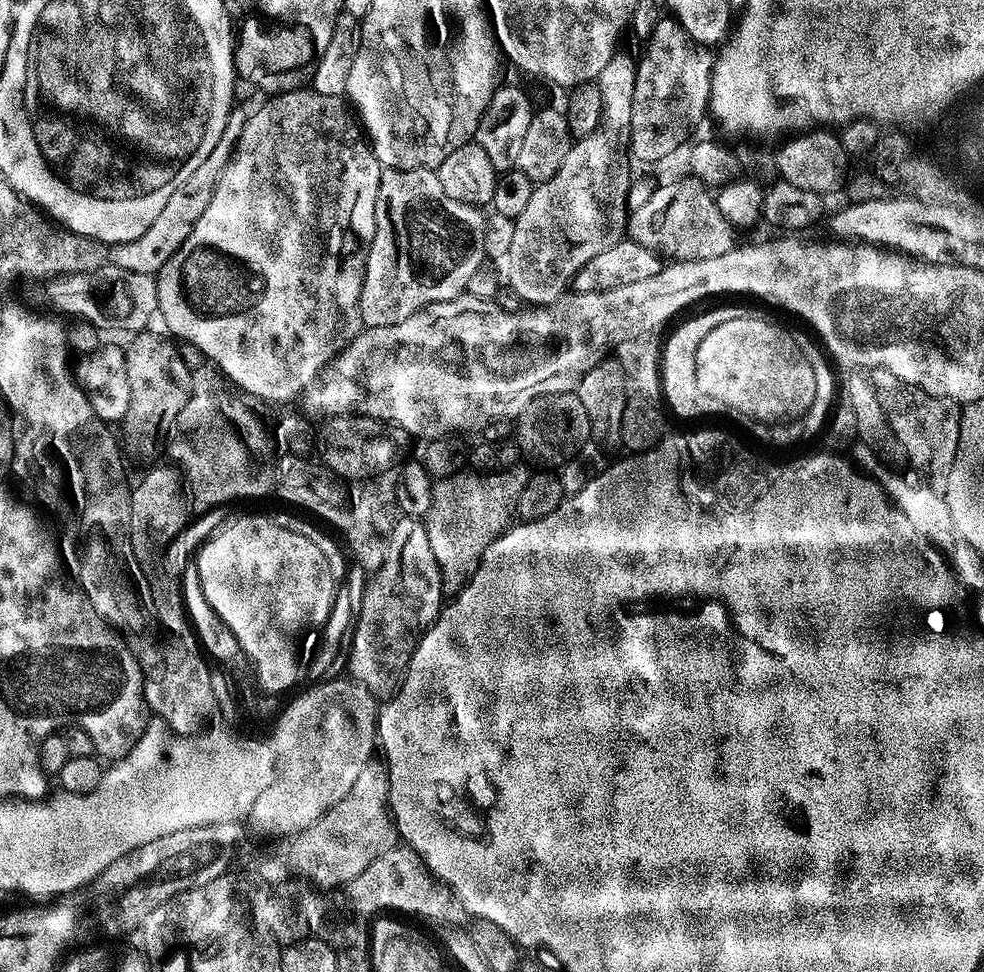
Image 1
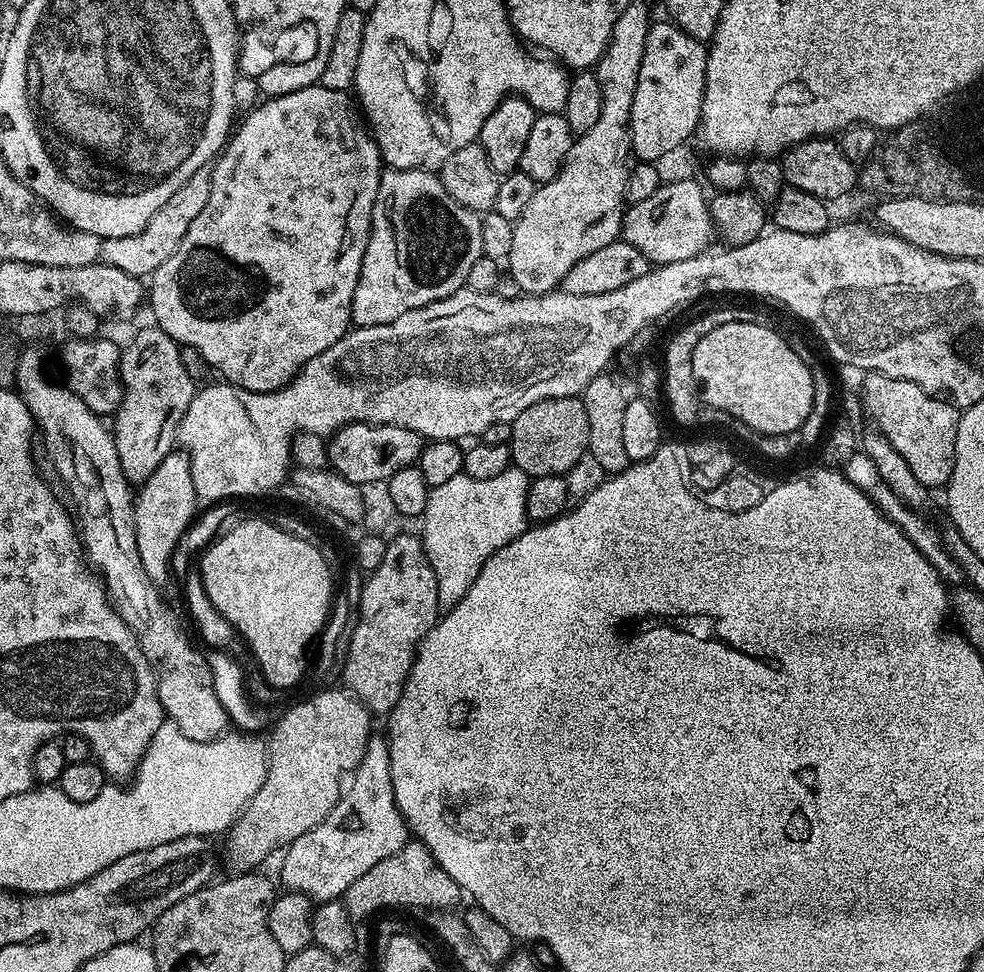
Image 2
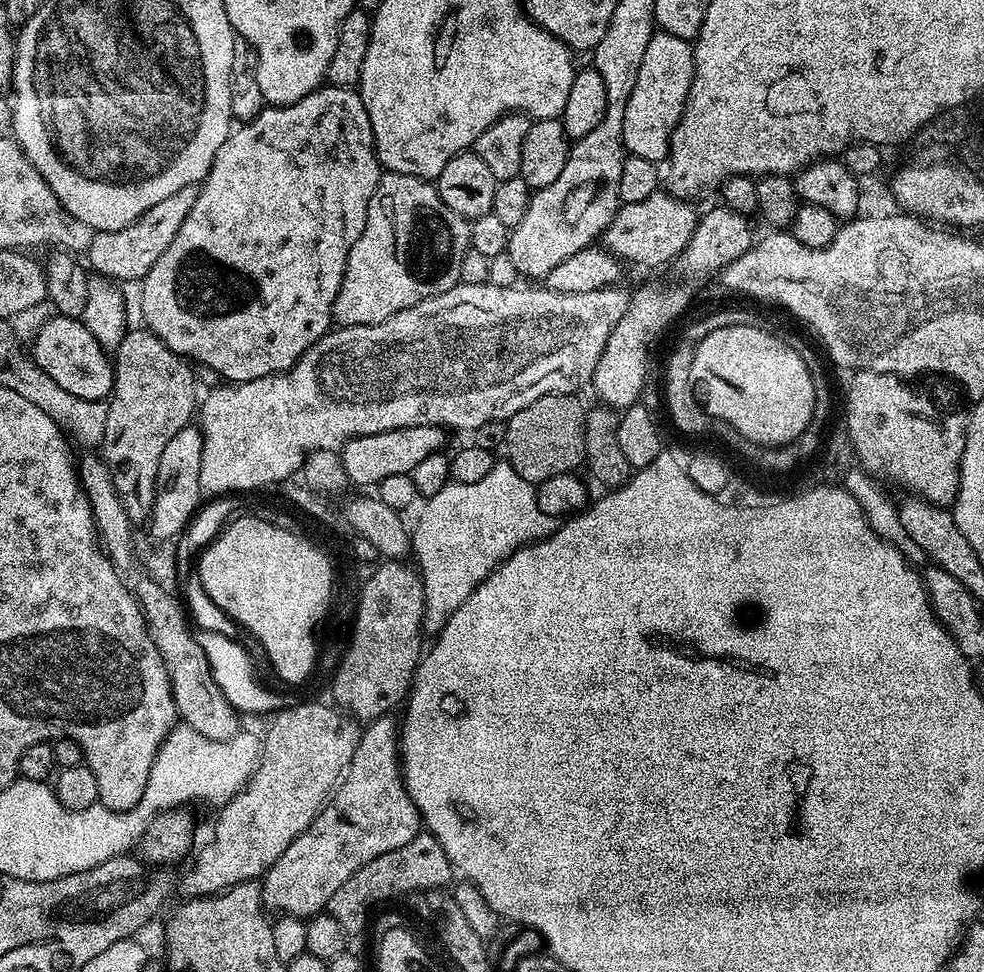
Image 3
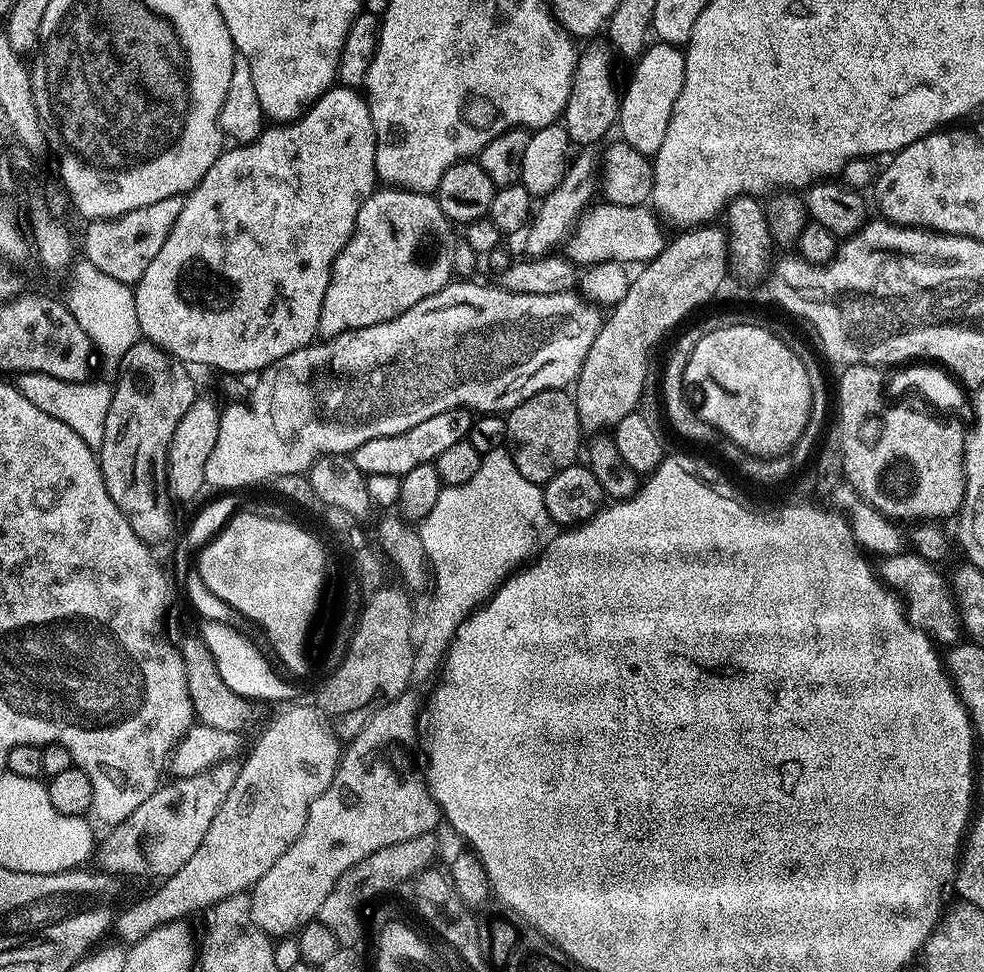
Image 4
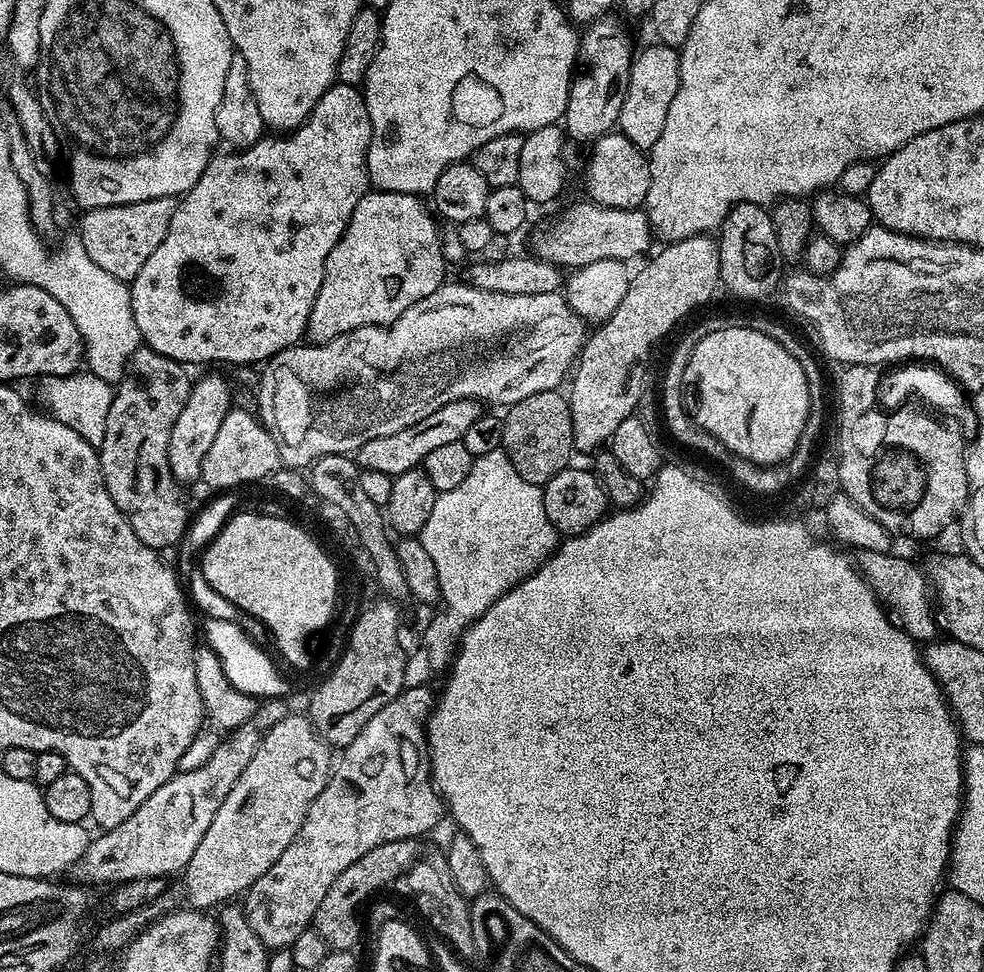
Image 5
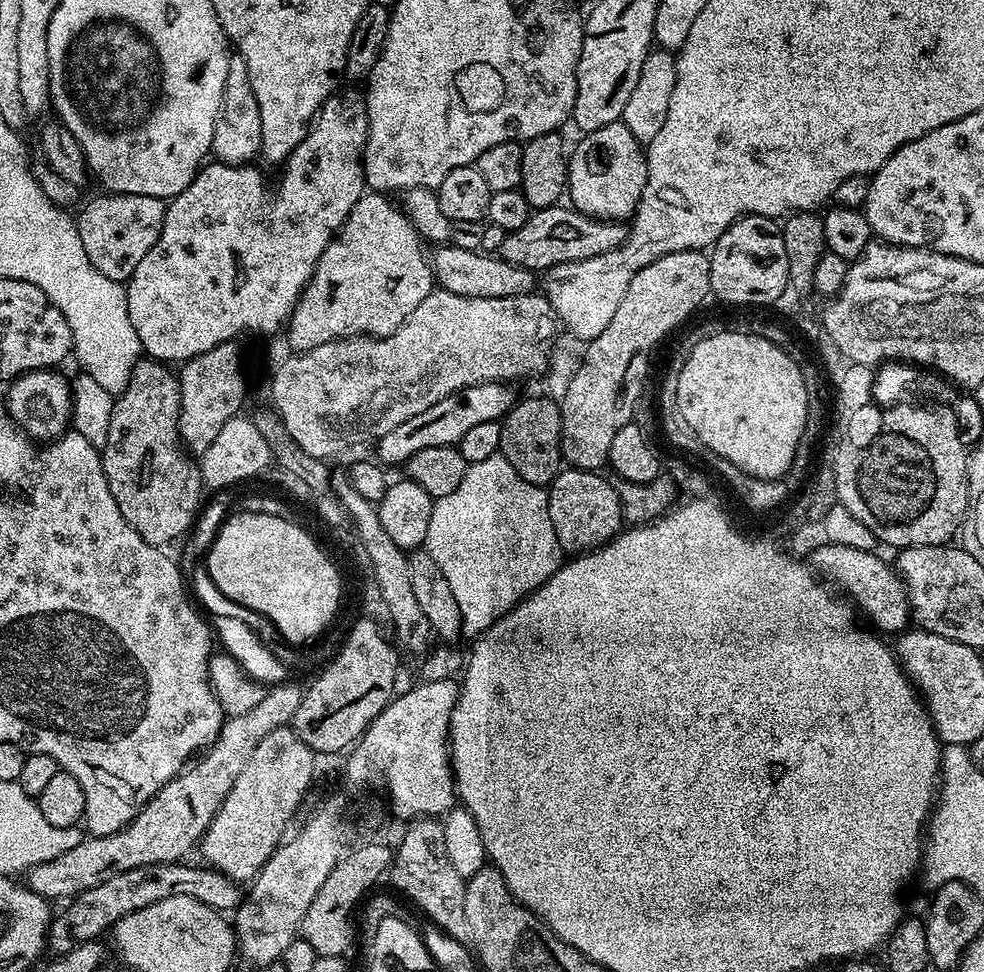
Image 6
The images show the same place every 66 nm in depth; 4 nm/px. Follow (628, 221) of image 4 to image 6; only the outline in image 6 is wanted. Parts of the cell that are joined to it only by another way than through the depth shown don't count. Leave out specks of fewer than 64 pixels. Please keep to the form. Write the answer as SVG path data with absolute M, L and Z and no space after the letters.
M553 206L533 211L526 226L507 233L498 255L514 266L540 274L562 262L578 262L619 248L628 236L628 228L614 220L596 220L571 206Z

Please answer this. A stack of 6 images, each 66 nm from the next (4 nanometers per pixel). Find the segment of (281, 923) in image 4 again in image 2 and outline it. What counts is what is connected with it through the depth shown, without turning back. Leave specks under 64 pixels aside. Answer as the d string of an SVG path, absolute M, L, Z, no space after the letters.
M376 734L368 741L362 762L351 773L346 791L330 814L288 845L283 853L280 880L288 892L301 892L313 902L336 902L370 866L378 866L382 858L398 854L409 840L408 823L394 798L388 742L383 735Z

